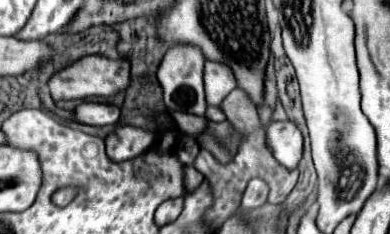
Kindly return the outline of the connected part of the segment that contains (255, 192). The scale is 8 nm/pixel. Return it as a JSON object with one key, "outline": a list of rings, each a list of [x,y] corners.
{"outline":[[[252,179],[252,181],[248,181],[240,207],[244,211],[246,209],[256,209],[256,207],[266,203],[266,197],[268,197],[268,185],[262,179]]]}

